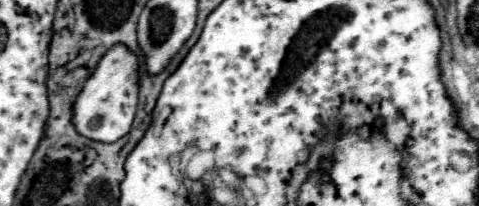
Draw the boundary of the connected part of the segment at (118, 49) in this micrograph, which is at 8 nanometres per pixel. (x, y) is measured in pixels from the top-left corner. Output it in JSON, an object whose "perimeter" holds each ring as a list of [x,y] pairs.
{"perimeter":[[[115,45],[109,49],[77,97],[73,107],[75,129],[85,137],[103,143],[113,143],[127,135],[137,111],[137,77],[137,57],[125,45]]]}

